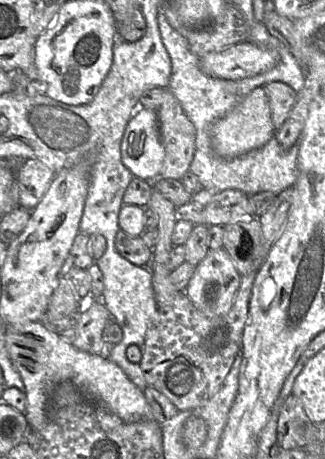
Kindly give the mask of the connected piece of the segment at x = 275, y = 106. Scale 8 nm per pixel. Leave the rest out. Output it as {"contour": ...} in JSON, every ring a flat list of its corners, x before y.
{"contour":[[279,81,270,82,263,87,268,96,272,123,277,131,294,107,297,93,289,85]]}

